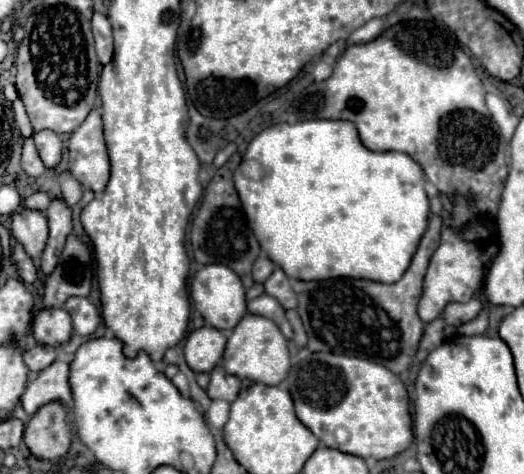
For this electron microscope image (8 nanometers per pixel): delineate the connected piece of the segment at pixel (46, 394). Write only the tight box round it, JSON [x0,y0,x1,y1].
[21,360,71,414]

